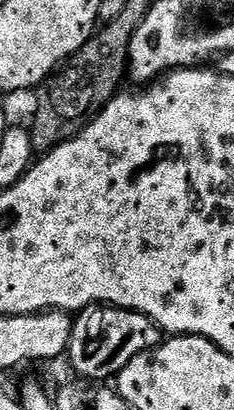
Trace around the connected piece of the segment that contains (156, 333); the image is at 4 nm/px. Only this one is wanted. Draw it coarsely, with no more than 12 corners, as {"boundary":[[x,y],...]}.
{"boundary":[[94,305],[73,319],[67,360],[109,381],[163,342],[148,315]]}

